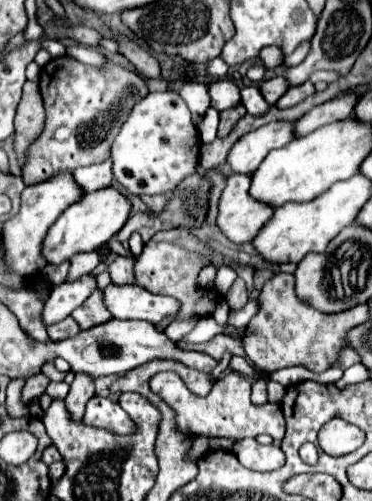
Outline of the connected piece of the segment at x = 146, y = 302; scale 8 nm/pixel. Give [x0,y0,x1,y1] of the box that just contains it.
[104,285,180,323]

